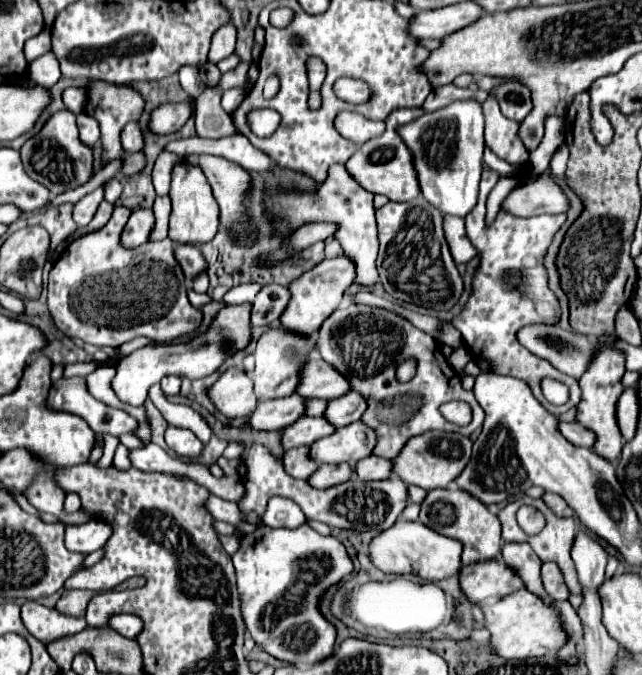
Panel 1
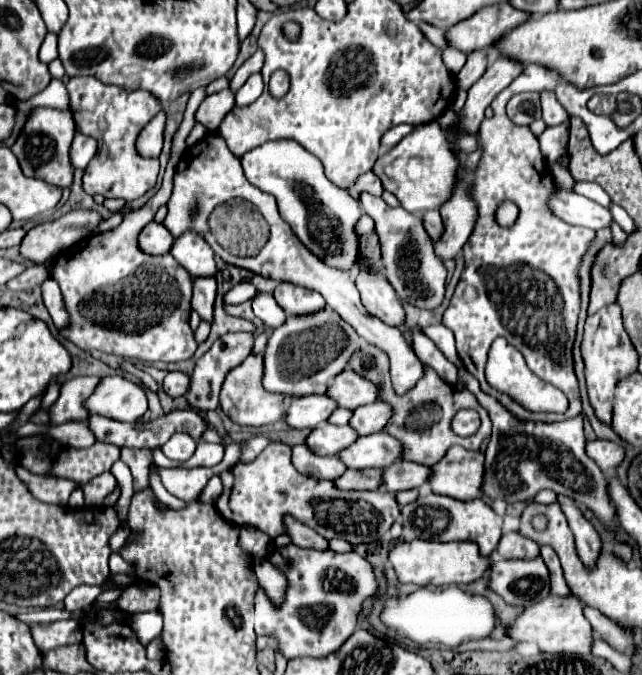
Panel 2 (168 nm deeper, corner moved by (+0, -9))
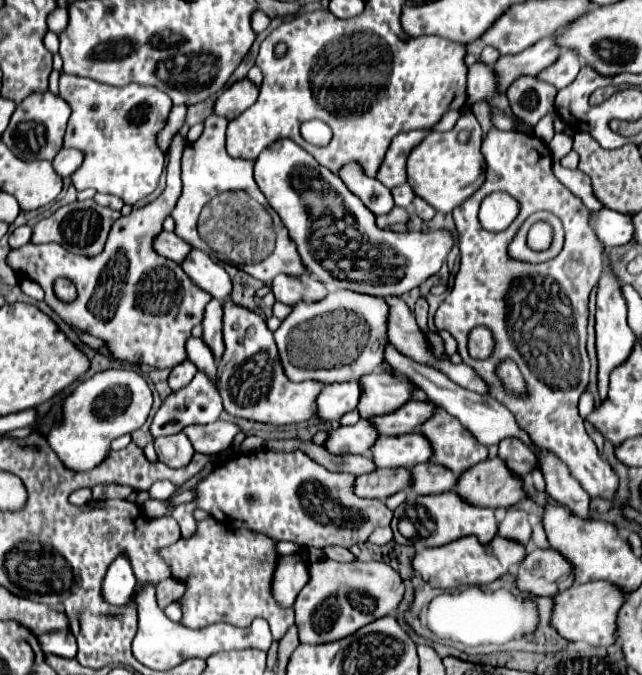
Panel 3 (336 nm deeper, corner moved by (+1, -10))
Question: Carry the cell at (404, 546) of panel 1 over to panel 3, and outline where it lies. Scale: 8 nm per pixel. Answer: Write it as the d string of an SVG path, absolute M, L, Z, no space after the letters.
M495 535L487 545L481 545L479 539L475 539L475 537L461 537L447 545L419 551L413 559L413 569L431 587L441 587L441 589L457 589L457 587L469 587L469 585L481 587L481 585L489 585L495 579L499 579L501 575L509 573L525 557L527 557L527 547L513 539Z

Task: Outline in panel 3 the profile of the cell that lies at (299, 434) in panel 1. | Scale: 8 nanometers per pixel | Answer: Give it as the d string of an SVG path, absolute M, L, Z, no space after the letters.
M359 419L355 425L339 427L331 431L325 447L335 455L345 455L345 453L369 455L377 439L379 439L379 431L375 429L375 425L369 423L367 419Z

